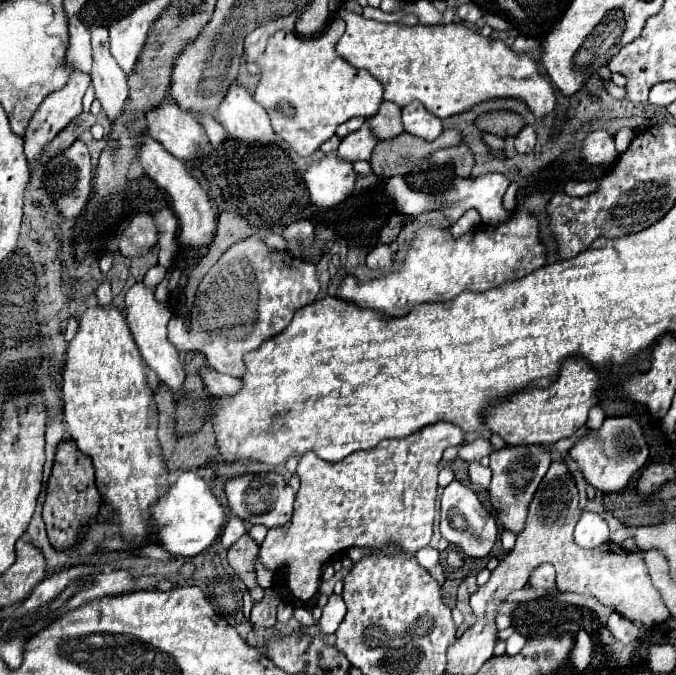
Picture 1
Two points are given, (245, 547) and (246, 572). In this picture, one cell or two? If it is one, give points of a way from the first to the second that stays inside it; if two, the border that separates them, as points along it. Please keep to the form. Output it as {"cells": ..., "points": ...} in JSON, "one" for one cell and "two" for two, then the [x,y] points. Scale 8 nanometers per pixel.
{"cells":"one","points":[[240,560]]}

